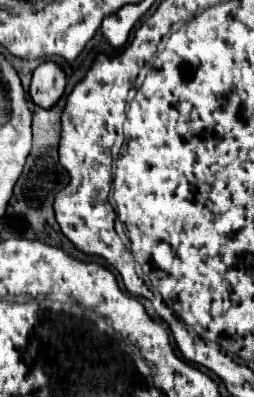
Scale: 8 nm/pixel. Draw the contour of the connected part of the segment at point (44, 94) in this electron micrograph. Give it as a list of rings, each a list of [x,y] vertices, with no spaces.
[[[44,62],[32,74],[28,96],[36,106],[52,108],[60,100],[64,86],[66,86],[66,76],[62,68],[54,62]]]

